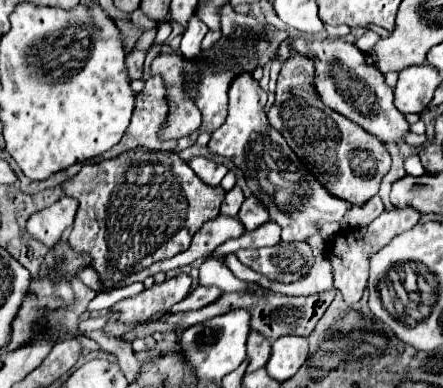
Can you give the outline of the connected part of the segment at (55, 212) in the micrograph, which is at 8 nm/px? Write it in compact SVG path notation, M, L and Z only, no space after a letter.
M62 196L50 208L34 212L26 222L26 232L52 248L62 234L74 224L74 216L78 210L78 202L70 196Z

